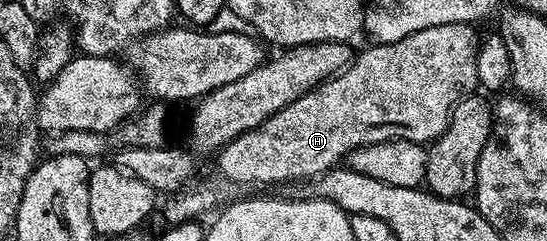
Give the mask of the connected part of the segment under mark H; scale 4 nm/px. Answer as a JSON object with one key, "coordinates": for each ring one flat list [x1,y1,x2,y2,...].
{"coordinates":[[467,22,441,24,423,28,419,32,411,32,411,36,403,36,403,40,398,42,370,45,370,50,365,50,362,54,360,51,341,73,321,82,311,92,299,96,299,100,287,104,287,108,275,112,275,116,263,120,263,124,243,132,238,138,221,147,216,155,217,174,211,175,206,182,198,181,164,199,166,220,169,224,176,224,200,219,200,214,207,213,212,206,220,207,234,201,238,197,237,186,269,186,272,182,293,182,296,178,318,178,320,174,332,170,352,150,369,142,436,142,438,136,447,128,453,107,462,98,472,95,479,86,479,34,473,30,476,29]]}

